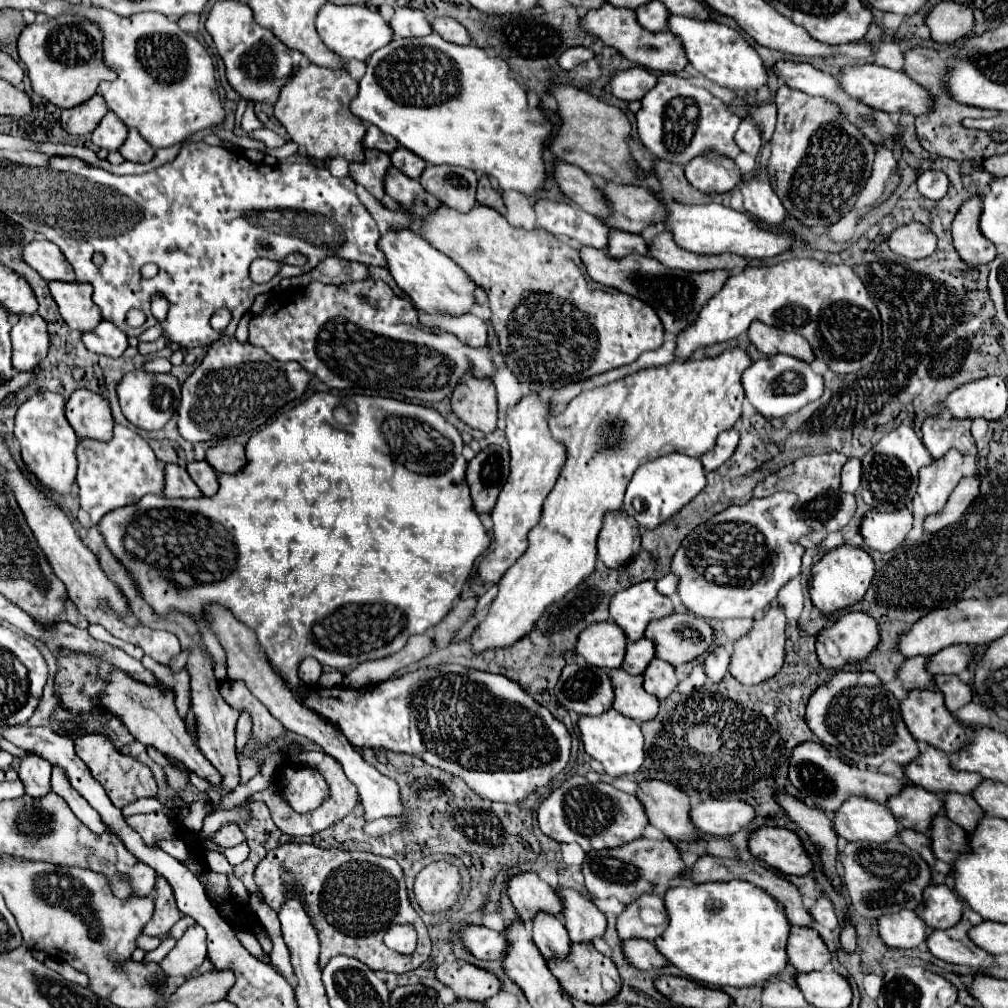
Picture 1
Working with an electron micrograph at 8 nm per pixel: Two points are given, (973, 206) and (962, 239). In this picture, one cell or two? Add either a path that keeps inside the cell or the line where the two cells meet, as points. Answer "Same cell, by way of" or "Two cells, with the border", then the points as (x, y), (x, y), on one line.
Same cell, by way of (968, 223)

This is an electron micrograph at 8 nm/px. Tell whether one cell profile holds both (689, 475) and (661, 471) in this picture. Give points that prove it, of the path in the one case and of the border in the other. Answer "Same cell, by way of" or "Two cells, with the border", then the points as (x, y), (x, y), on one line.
Same cell, by way of (664, 487)

